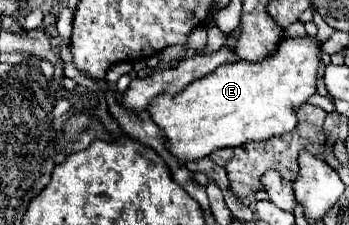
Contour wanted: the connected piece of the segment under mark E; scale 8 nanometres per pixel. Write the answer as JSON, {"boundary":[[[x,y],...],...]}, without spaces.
{"boundary":[[[286,37],[280,41],[276,53],[266,61],[262,63],[238,61],[226,67],[218,67],[214,73],[186,85],[176,95],[154,97],[154,101],[150,101],[148,113],[150,119],[164,133],[166,149],[182,163],[196,161],[224,147],[238,147],[250,141],[262,141],[292,131],[298,121],[296,119],[298,107],[306,103],[310,95],[316,93],[318,65],[320,65],[320,43],[316,43],[312,37],[300,37],[300,39]]]}

